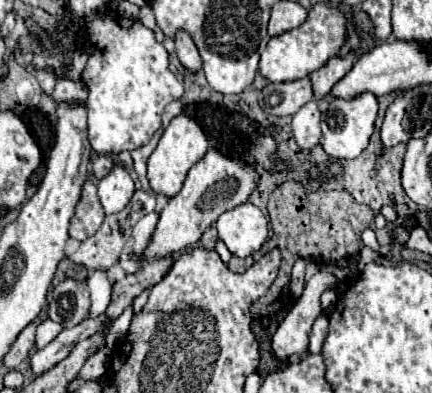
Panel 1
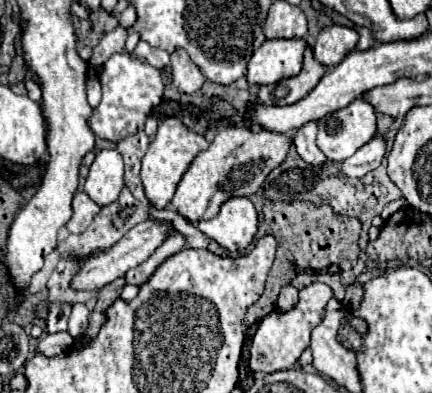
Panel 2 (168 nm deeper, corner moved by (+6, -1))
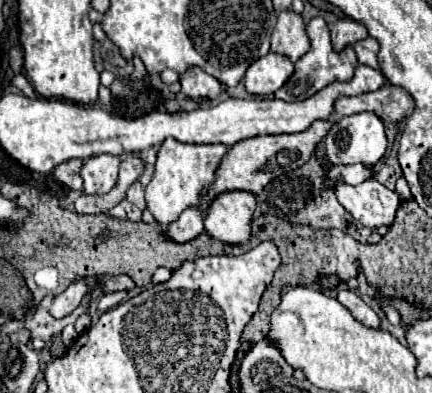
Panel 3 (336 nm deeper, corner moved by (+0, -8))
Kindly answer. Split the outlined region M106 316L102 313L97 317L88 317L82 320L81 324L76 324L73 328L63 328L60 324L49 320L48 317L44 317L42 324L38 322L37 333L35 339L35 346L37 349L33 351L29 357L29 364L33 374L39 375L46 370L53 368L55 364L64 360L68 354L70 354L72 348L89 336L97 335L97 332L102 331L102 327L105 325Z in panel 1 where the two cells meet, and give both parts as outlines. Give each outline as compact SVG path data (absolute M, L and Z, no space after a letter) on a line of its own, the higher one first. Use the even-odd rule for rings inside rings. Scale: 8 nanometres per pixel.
M102 313L97 317L88 317L73 328L63 330L46 347L33 351L29 357L29 364L33 374L39 375L53 368L55 364L64 360L72 348L89 336L97 335L105 325L106 316Z
M44 317L44 322L42 322L42 324L38 322L37 324L35 339L35 346L37 349L46 347L46 344L52 342L62 330L63 327L60 326L60 324L49 320L48 317Z

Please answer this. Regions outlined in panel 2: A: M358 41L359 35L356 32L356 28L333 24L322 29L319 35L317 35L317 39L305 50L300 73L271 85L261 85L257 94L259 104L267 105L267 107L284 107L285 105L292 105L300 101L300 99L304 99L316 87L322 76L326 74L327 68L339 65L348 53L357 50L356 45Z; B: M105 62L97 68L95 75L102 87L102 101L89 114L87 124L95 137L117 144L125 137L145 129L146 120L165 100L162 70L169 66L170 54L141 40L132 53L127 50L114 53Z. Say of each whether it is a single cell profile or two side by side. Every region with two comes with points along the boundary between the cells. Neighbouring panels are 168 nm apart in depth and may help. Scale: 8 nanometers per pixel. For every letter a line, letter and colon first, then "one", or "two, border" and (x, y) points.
A: two, border (311, 45), (310, 48), (313, 56), (326, 68)
B: two, border (132, 54), (141, 57), (161, 70)

